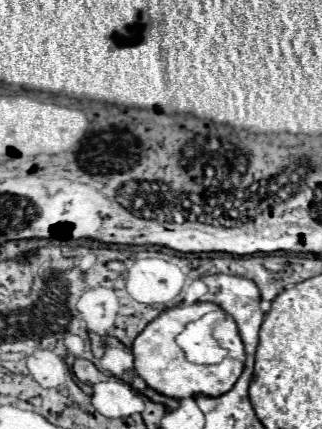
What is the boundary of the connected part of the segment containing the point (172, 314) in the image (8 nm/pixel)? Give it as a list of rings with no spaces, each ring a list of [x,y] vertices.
[[[196,302],[190,306],[174,306],[164,310],[158,318],[154,318],[134,340],[132,344],[132,354],[134,354],[134,370],[136,376],[140,376],[152,390],[156,390],[158,394],[182,400],[182,398],[196,398],[196,396],[222,396],[226,392],[230,392],[234,388],[234,384],[238,382],[242,370],[244,370],[244,344],[238,332],[238,326],[234,322],[232,316],[226,316],[224,322],[220,322],[220,340],[222,346],[228,350],[228,356],[214,366],[206,366],[206,364],[194,364],[186,358],[184,350],[176,344],[176,336],[184,330],[184,326],[190,320],[198,320],[200,316],[204,316],[210,310],[216,310],[216,304],[210,302]]]

